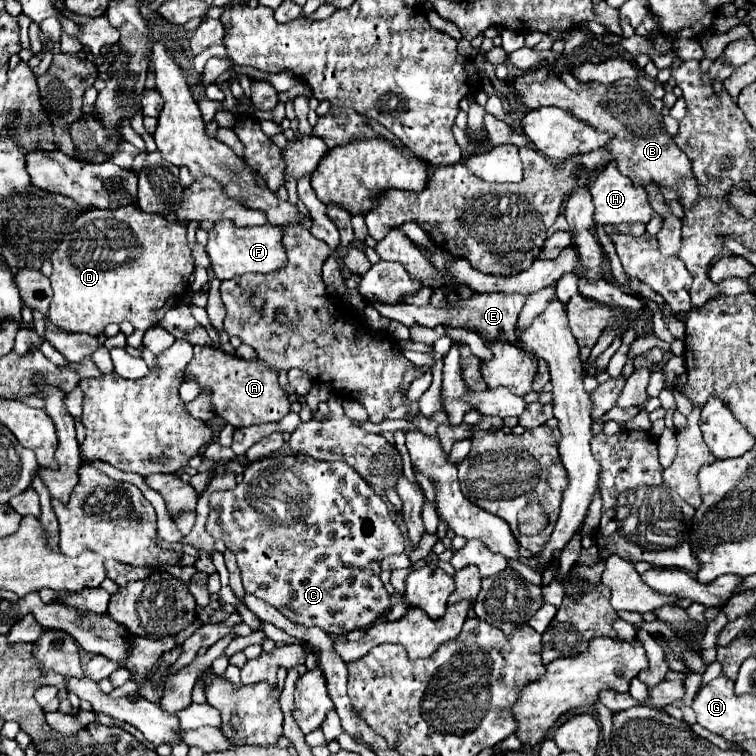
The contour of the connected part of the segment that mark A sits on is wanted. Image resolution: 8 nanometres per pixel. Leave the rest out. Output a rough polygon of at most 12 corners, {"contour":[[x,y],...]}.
{"contour":[[195,346],[185,380],[233,428],[279,422],[291,402],[259,360]]}

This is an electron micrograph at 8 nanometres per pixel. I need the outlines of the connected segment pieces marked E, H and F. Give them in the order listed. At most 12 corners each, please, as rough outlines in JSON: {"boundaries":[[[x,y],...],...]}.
{"boundaries":[[[475,294],[443,308],[375,304],[405,326],[453,326],[515,342],[527,294]],[[609,162],[591,182],[595,224],[653,218],[647,192]],[[217,222],[205,246],[219,280],[287,262],[283,232]]]}

